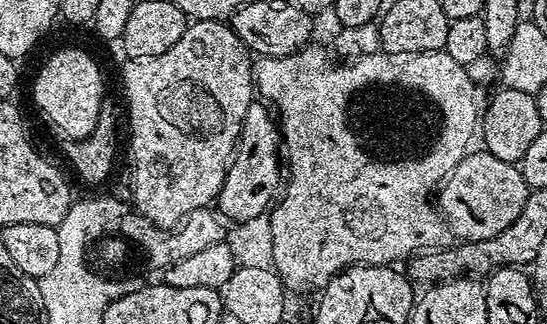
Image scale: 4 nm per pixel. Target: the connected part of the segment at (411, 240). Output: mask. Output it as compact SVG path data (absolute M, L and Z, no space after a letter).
M308 45L297 53L276 59L260 58L253 67L258 98L266 101L277 112L281 143L285 148L285 182L282 184L277 202L269 211L269 216L271 215L269 242L273 245L273 269L279 274L283 286L292 292L311 291L314 287L315 290L321 289L338 271L353 267L356 263L368 263L374 267L395 265L398 264L398 259L406 260L418 252L446 244L449 239L449 228L440 215L438 206L433 202L433 196L438 192L443 180L447 179L455 166L469 154L469 148L472 146L471 134L474 131L476 134L477 120L481 115L480 104L479 107L475 104L477 84L469 77L467 69L457 65L457 61L453 61L453 57L449 57L445 50L396 55L380 53L335 64L331 63L332 56L326 46L323 46L324 48L315 46Z

